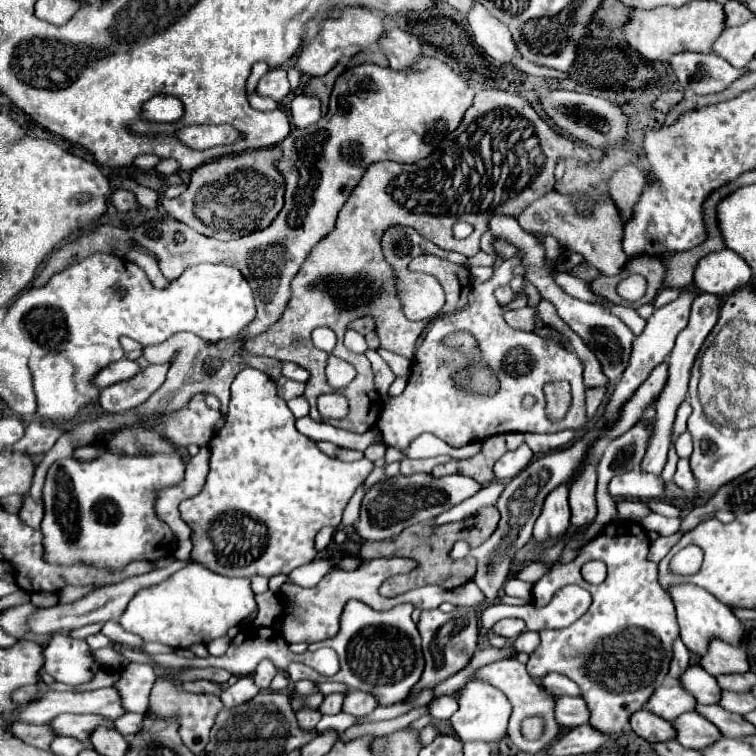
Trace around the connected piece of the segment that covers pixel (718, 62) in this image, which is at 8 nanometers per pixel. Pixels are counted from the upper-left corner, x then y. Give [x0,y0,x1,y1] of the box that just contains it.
[669,52,747,94]

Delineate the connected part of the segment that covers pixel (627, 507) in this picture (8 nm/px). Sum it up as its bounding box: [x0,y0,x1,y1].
[617,498,649,522]

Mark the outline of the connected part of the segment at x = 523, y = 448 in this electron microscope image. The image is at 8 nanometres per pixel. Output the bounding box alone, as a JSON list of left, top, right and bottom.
[495,444,533,480]

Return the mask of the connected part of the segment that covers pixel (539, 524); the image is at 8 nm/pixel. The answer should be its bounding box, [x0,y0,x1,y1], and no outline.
[533,484,569,542]

